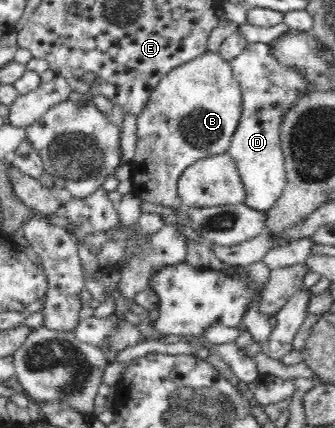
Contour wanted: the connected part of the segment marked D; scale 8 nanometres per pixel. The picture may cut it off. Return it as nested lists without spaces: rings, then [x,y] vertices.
[[[262,42],[248,43],[229,64],[240,84],[243,111],[227,153],[237,164],[246,193],[244,203],[266,213],[277,203],[287,185],[280,140],[284,113],[299,97],[315,88],[303,80],[295,68],[281,65],[272,54],[271,46]]]

